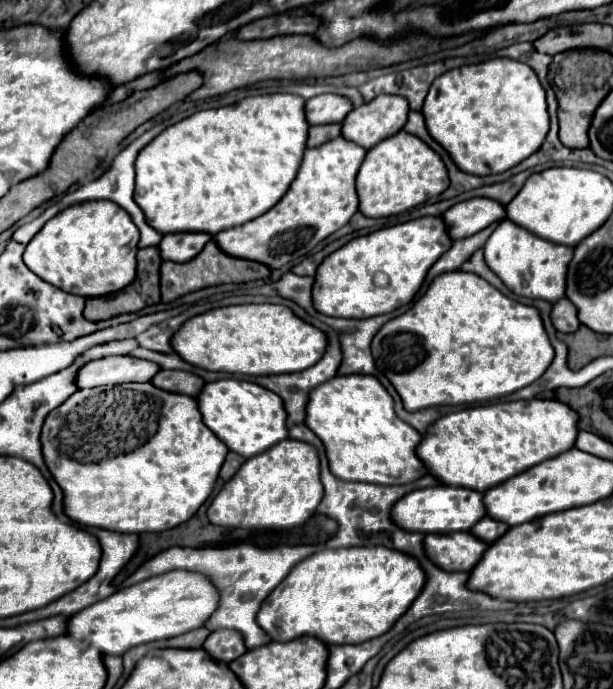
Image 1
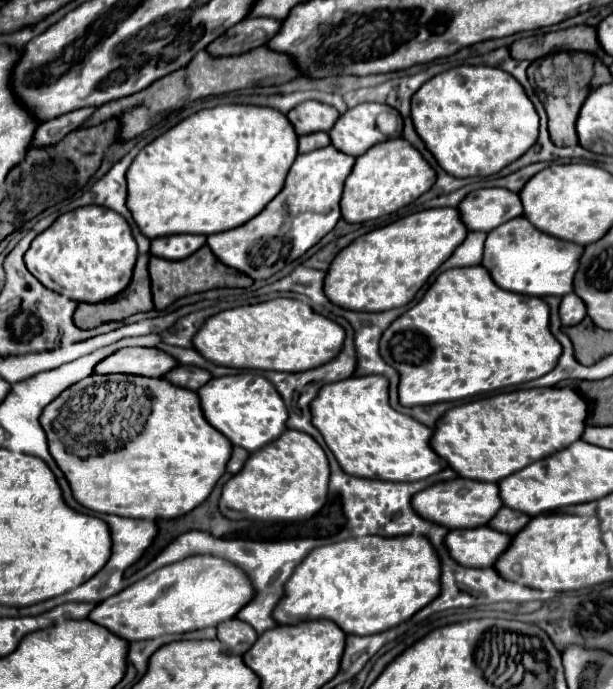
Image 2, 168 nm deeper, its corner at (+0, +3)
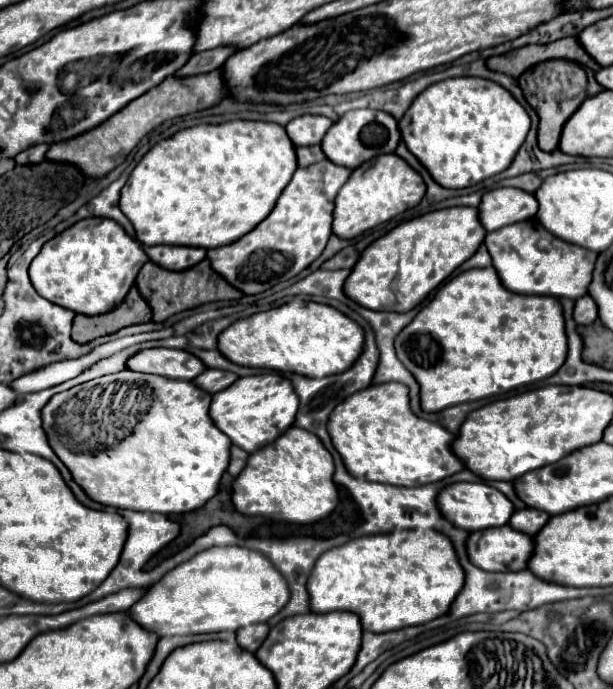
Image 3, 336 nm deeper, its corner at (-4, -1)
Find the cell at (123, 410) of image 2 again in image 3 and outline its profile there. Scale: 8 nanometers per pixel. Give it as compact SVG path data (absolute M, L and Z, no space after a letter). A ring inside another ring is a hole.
M122 370L118 374L108 374L90 382L84 382L76 388L70 388L68 392L60 392L52 396L52 400L44 406L42 410L42 422L44 422L44 432L48 436L50 448L56 452L56 456L66 464L66 468L72 472L76 484L98 504L104 506L114 506L114 508L128 508L128 510L138 510L138 512L160 512L160 514L182 514L182 512L192 512L200 506L204 506L216 492L222 474L228 468L230 462L230 438L216 428L212 422L208 408L210 408L212 396L204 390L200 390L194 382L188 380L170 380L164 376L156 374L144 374L144 372L132 372L132 370Z

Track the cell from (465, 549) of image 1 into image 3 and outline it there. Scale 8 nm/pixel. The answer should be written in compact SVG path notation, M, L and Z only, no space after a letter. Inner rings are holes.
M508 524L472 532L466 544L472 562L488 572L524 570L534 552L534 538Z

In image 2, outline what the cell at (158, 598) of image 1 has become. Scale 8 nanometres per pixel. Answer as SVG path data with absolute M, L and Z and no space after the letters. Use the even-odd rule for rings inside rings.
M190 556L168 564L102 600L88 614L88 620L104 626L126 642L138 642L164 634L184 634L218 626L220 622L234 618L252 594L254 588L240 568L216 556Z

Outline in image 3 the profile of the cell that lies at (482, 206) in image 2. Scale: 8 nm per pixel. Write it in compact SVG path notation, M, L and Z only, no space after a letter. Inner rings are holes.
M496 188L482 196L480 222L488 232L502 226L534 218L538 212L536 196L520 188Z

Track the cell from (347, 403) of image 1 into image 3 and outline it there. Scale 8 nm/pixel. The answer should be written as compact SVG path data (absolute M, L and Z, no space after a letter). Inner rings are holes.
M390 382L352 394L336 406L328 428L348 472L356 478L394 486L418 486L464 470L464 462L452 452L456 436L438 422L418 418L410 410L410 390L404 384Z

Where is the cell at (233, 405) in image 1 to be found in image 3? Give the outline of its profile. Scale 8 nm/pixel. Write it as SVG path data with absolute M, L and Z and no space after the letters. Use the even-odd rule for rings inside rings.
M256 374L238 378L234 386L228 386L228 390L214 394L210 416L214 424L232 440L232 444L252 454L258 448L274 442L294 424L298 404L298 394L294 392L292 382L284 374Z

